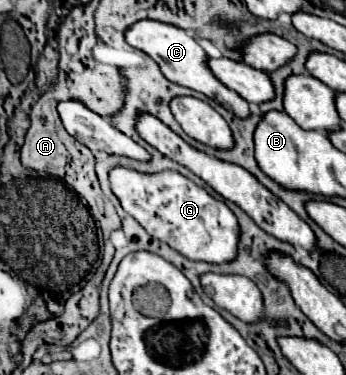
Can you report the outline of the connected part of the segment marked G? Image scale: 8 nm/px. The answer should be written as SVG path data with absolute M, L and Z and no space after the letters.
M115 165L109 171L109 181L121 207L137 219L151 237L165 241L181 255L207 263L227 263L237 257L239 225L233 211L185 175L177 171L139 173L135 169Z

